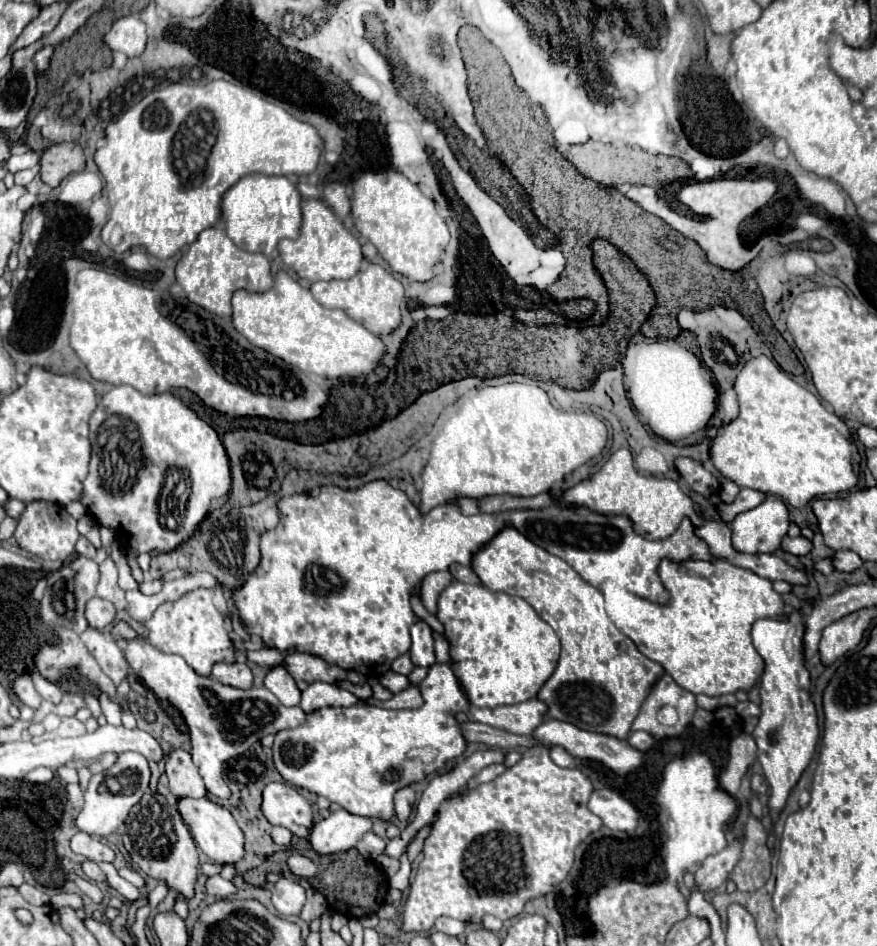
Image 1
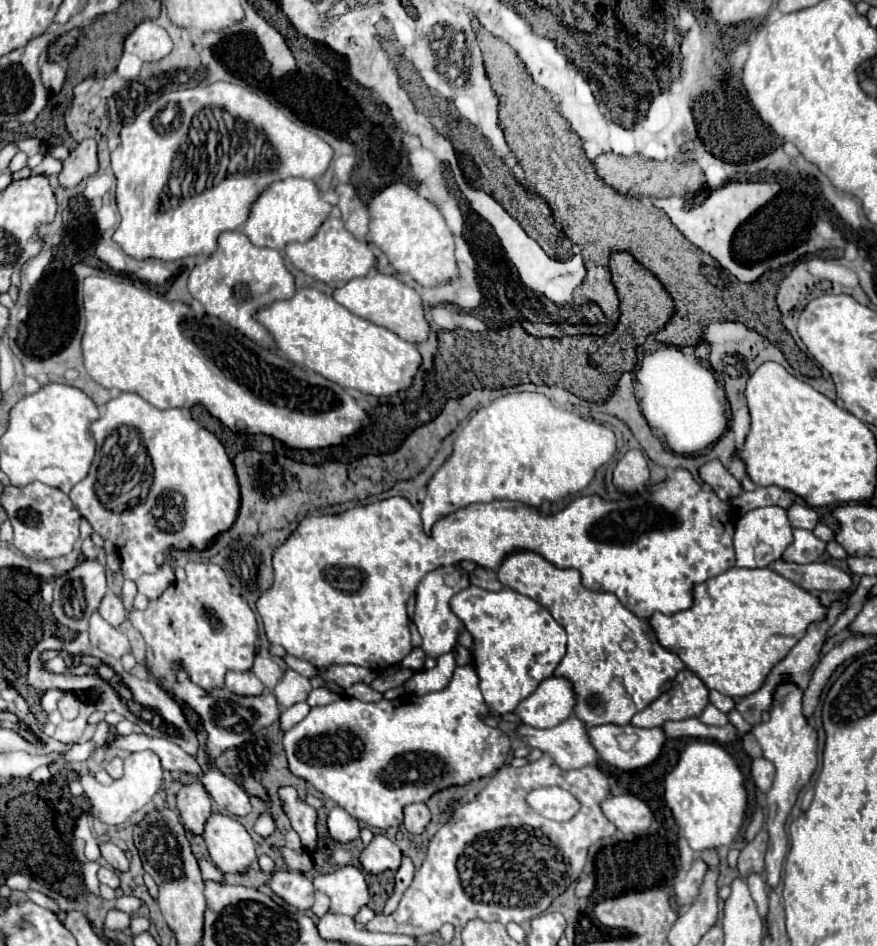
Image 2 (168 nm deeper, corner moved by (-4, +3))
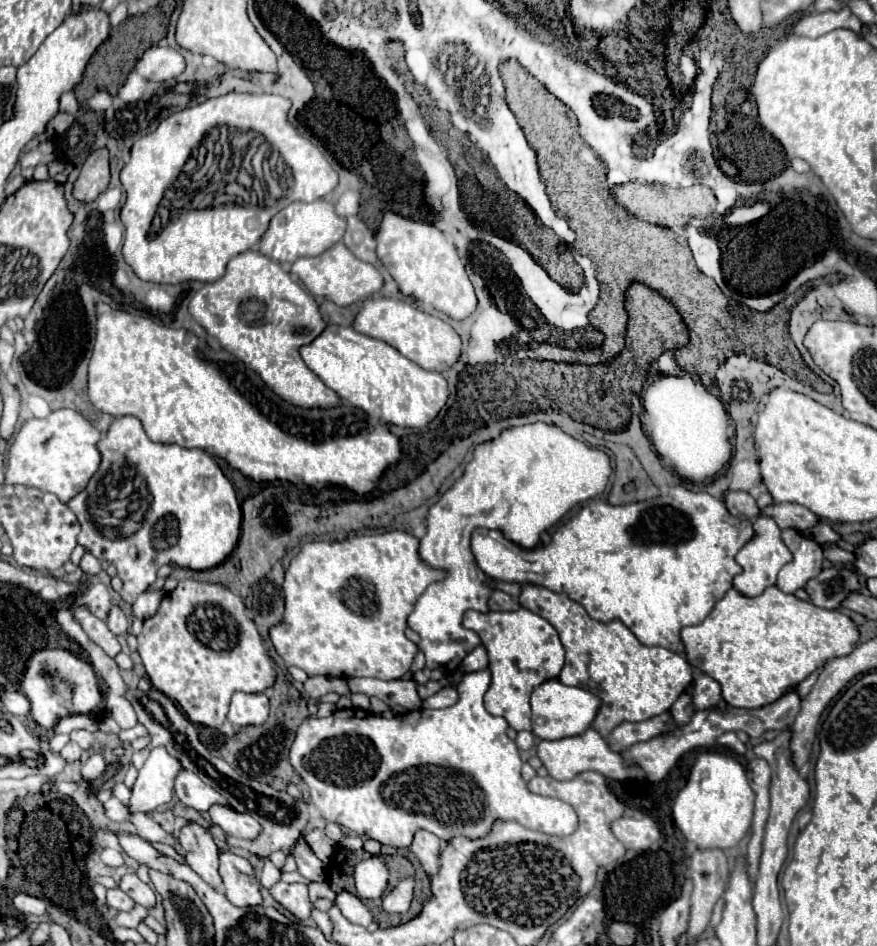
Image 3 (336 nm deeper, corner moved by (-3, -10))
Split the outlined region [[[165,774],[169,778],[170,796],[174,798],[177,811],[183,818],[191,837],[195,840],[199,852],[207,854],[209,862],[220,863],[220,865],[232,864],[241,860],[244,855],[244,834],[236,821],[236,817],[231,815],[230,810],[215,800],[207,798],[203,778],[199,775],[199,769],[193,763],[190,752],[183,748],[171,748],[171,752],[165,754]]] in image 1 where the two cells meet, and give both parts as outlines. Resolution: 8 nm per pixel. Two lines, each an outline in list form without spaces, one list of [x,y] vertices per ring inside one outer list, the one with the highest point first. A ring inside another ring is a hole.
[[[171,748],[164,760],[171,798],[202,798],[208,793],[190,752],[183,748]]]
[[[207,795],[202,798],[183,797],[175,800],[177,811],[183,818],[183,822],[187,826],[191,837],[195,840],[196,847],[199,852],[207,854],[209,862],[220,863],[220,865],[232,864],[241,860],[244,855],[244,834],[236,821],[236,817],[231,815],[230,810],[215,800],[209,800]]]

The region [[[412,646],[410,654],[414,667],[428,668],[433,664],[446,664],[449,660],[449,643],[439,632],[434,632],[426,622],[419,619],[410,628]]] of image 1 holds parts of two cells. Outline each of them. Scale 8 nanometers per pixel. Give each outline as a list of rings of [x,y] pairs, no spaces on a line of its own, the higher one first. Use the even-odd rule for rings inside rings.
[[[419,619],[419,622],[413,624],[410,628],[412,646],[410,654],[411,662],[414,667],[428,668],[436,664],[436,651],[434,651],[434,638],[432,629],[426,622]]]
[[[432,631],[434,638],[434,651],[436,651],[436,663],[446,664],[449,660],[449,643],[439,632]]]

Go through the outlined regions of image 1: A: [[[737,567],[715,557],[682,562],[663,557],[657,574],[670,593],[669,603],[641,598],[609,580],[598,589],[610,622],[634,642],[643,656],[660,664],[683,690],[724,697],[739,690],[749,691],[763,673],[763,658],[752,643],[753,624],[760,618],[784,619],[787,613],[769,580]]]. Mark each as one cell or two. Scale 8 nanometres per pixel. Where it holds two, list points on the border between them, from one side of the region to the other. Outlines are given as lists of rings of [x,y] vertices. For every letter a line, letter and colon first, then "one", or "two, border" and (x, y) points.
A: one

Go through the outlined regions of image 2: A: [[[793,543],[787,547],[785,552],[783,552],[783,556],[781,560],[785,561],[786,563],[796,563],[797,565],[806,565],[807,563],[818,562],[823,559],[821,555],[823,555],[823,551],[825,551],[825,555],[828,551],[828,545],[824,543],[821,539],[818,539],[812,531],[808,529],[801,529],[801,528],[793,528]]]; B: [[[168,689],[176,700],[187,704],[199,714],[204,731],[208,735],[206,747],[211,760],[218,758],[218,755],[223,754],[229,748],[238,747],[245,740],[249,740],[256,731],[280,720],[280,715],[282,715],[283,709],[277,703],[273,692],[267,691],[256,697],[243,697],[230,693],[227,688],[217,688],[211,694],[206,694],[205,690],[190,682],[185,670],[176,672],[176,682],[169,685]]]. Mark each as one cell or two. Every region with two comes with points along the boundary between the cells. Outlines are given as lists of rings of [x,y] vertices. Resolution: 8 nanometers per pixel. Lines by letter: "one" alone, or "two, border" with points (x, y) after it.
A: one
B: one

